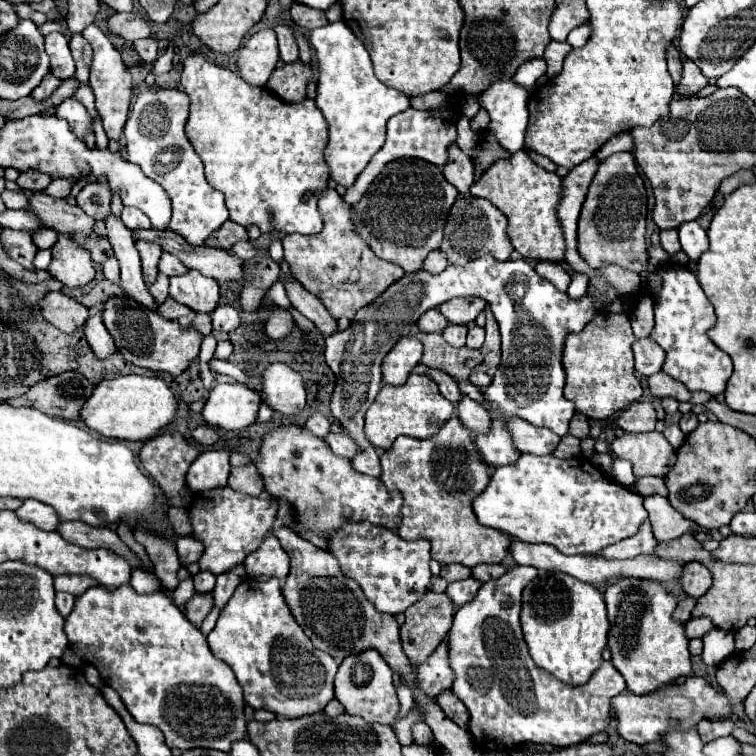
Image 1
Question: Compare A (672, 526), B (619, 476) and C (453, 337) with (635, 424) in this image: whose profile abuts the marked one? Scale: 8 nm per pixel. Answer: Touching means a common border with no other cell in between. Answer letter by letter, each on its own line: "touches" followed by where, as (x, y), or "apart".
A: apart
B: apart
C: apart

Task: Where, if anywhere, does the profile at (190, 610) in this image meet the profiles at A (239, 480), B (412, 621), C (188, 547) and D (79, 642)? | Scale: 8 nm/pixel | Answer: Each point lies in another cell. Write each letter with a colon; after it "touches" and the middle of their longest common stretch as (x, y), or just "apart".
A: apart
B: apart
C: apart
D: touches (189, 620)

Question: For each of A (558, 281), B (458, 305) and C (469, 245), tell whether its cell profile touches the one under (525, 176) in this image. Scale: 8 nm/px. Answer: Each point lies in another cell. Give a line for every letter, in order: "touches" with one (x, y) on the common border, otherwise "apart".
A: touches (549, 261)
B: apart
C: touches (501, 212)

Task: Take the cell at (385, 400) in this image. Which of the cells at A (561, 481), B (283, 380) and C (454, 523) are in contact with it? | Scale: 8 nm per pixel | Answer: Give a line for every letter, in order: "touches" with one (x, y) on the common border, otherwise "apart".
A: apart
B: apart
C: touches (415, 437)

